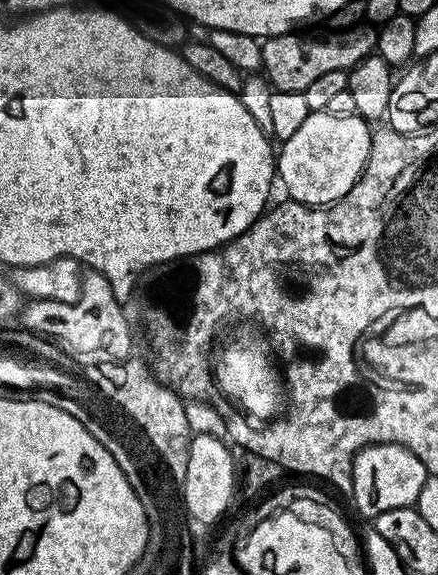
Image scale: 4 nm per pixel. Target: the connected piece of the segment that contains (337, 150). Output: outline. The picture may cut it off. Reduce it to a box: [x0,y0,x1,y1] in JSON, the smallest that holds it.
[274,111,373,207]

